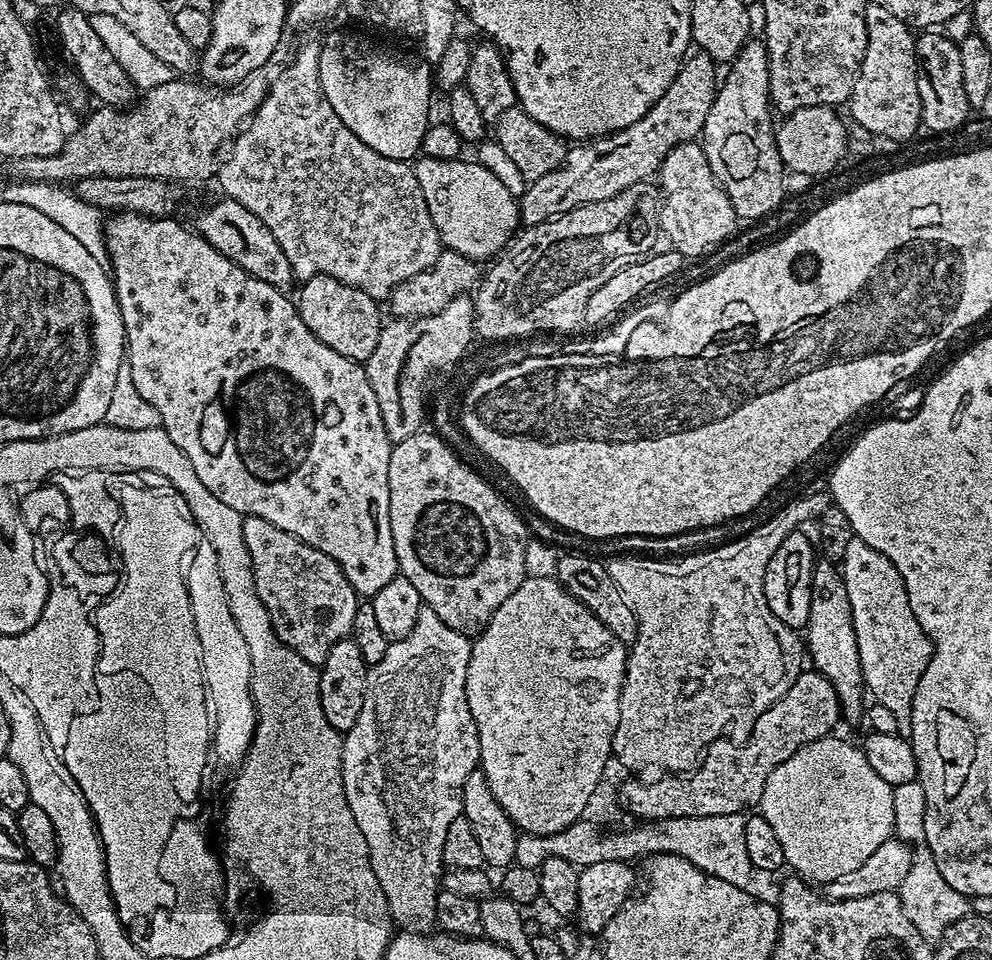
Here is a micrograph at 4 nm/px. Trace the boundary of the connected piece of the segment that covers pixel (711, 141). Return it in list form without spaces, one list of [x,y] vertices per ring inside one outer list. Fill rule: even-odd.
[[[751,39],[729,65],[730,73],[716,91],[714,106],[703,123],[700,145],[716,183],[730,198],[739,219],[760,218],[786,198],[786,169],[777,148],[769,94],[768,50],[763,41]]]

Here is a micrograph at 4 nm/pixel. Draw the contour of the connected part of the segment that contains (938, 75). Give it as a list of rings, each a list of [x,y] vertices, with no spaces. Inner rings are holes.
[[[924,30],[916,36],[916,58],[922,69],[920,80],[920,118],[929,133],[951,133],[958,131],[970,119],[970,109],[966,98],[966,89],[962,86],[962,65],[959,53],[959,43],[948,36],[943,36],[940,30]]]

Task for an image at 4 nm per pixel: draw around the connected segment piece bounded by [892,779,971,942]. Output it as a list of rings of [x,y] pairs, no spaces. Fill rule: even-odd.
[[[915,779],[908,783],[902,783],[893,789],[892,805],[894,807],[894,831],[895,837],[900,839],[912,849],[910,871],[903,878],[900,887],[900,901],[903,912],[916,929],[929,942],[939,941],[944,933],[971,911],[969,897],[954,890],[952,886],[938,871],[934,856],[930,853],[929,843],[926,842],[925,832],[925,790],[920,782]]]

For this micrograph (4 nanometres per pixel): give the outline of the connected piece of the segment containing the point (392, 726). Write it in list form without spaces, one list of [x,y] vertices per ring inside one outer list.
[[[420,607],[418,622],[414,622],[414,630],[410,630],[406,638],[391,641],[386,650],[386,658],[369,667],[366,678],[366,698],[362,698],[362,714],[358,714],[358,722],[354,722],[350,731],[343,733],[342,736],[344,749],[340,755],[340,765],[346,802],[350,802],[350,814],[354,814],[354,822],[358,822],[358,830],[362,830],[362,838],[366,838],[372,869],[382,886],[382,894],[386,894],[388,914],[406,932],[428,934],[433,931],[436,924],[436,893],[442,888],[440,881],[444,864],[442,846],[446,846],[446,830],[450,822],[454,822],[454,818],[462,815],[464,811],[462,790],[466,786],[466,778],[470,778],[470,774],[480,763],[478,730],[470,714],[470,706],[466,702],[466,674],[470,666],[471,653],[472,640],[465,633],[450,630],[450,626],[446,626],[446,622],[442,622],[442,618],[434,614],[434,610]]]

